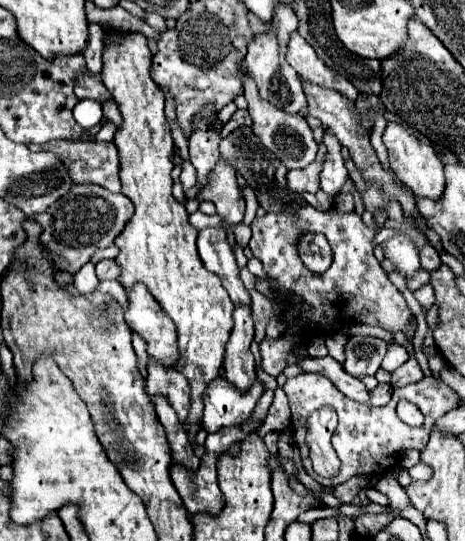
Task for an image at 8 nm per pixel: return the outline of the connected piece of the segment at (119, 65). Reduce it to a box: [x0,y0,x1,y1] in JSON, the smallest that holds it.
[102,26,234,438]

